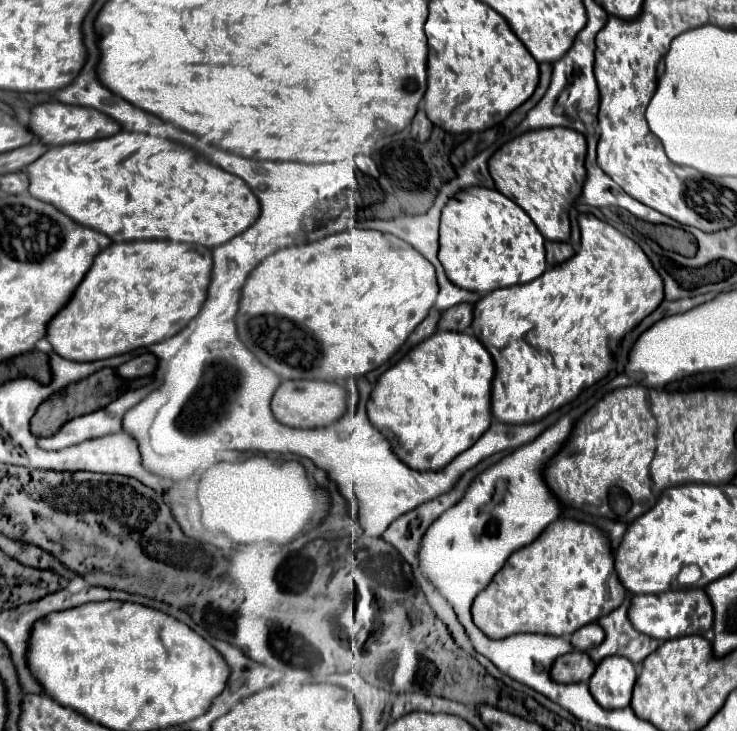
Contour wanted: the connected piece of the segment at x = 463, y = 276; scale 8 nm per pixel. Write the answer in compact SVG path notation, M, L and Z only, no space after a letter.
M468 187L442 209L438 259L452 283L476 293L528 283L544 273L544 237L512 199L496 189Z

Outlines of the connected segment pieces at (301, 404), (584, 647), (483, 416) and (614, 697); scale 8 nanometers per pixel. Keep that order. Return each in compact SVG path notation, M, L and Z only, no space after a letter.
M302 379L282 381L272 397L274 417L288 427L302 427L302 429L330 425L346 413L346 407L348 407L346 389L330 381L302 381Z
M588 623L570 637L570 643L576 651L588 651L588 649L600 645L602 641L604 641L604 629L598 623Z
M436 331L418 343L396 365L380 375L366 403L370 423L390 441L392 451L402 463L416 471L436 471L448 465L456 455L472 447L490 425L490 385L494 363L484 345L468 333Z
M608 657L596 665L594 675L588 681L592 697L604 709L622 709L630 705L632 687L636 681L634 665L624 657Z

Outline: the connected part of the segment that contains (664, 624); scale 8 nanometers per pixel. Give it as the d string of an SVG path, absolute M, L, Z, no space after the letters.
M676 589L660 595L638 595L632 597L630 603L632 607L628 609L628 619L632 619L632 627L644 631L644 635L652 635L658 641L682 635L704 635L712 627L712 605L704 589Z

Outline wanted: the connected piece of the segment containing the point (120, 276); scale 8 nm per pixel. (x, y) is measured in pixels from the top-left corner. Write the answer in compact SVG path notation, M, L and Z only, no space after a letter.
M174 241L112 243L94 257L92 267L72 293L72 299L48 323L46 339L54 353L72 361L98 361L160 343L186 327L200 311L210 283L212 257L192 245Z

